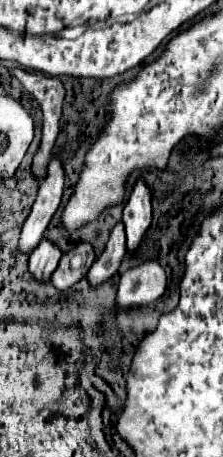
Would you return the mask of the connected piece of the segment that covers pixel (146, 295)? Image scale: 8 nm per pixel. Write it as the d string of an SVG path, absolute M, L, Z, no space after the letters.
M145 261L121 275L117 307L131 309L157 301L167 289L165 271L155 261Z

